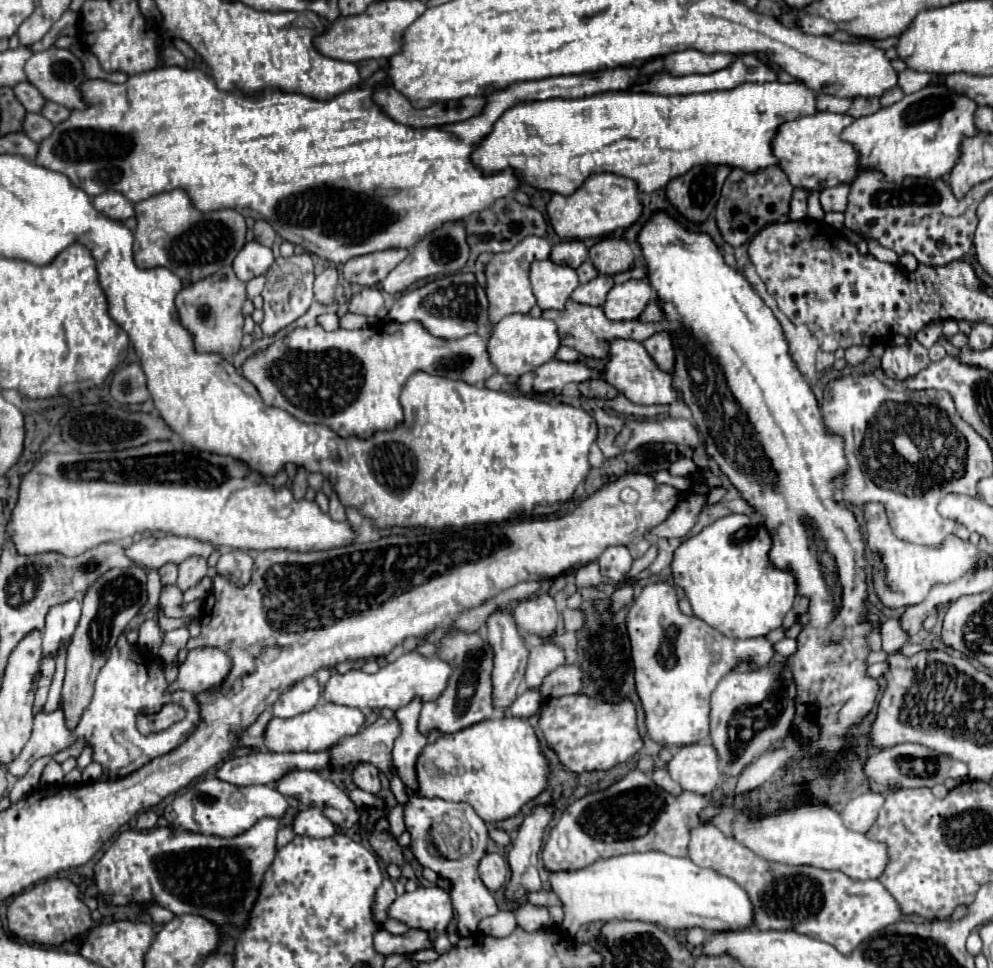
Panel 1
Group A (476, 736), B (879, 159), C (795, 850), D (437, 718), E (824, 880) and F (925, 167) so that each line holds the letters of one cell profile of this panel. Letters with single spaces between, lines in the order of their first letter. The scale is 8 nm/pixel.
A
B F
C
D
E

